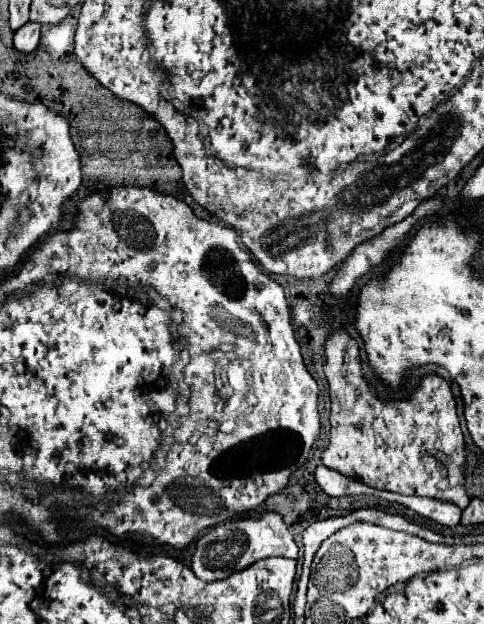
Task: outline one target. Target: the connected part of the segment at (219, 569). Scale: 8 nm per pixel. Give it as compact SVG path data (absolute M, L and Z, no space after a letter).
M266 513L260 519L236 519L210 529L196 543L196 553L192 557L192 571L202 581L220 581L232 575L232 571L242 571L248 565L266 557L288 557L298 559L298 545L292 539L286 523L278 513Z

